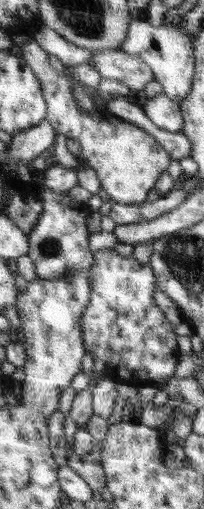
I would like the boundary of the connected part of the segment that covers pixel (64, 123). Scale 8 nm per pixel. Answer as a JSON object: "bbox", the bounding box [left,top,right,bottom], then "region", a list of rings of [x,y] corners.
{"bbox":[21,40,171,203],"region":[[[29,40],[23,44],[21,58],[28,64],[34,76],[40,80],[44,100],[47,104],[45,119],[54,131],[67,138],[74,138],[80,144],[82,159],[94,169],[101,188],[106,190],[116,203],[144,203],[147,194],[155,188],[163,172],[170,166],[171,156],[168,151],[138,126],[120,118],[113,118],[101,111],[81,113],[72,96],[73,87],[66,76],[50,66],[49,54],[38,44]]]}

